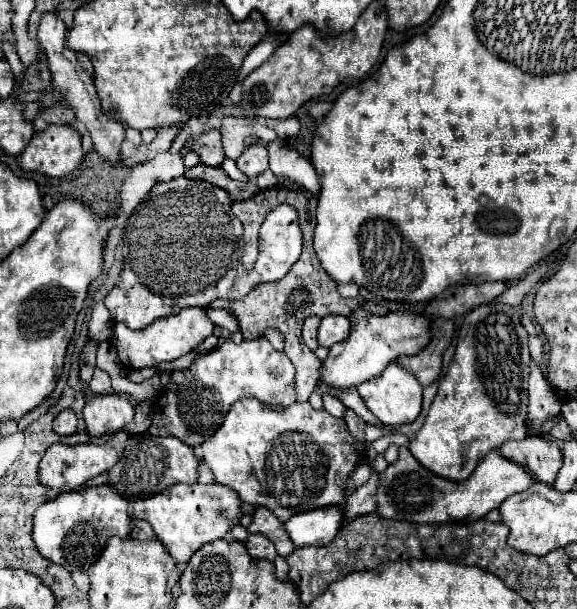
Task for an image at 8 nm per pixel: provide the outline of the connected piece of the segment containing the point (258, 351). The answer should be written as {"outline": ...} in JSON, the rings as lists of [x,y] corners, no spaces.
{"outline":[[[267,338],[243,340],[241,344],[227,340],[209,354],[195,358],[185,372],[173,372],[169,384],[153,402],[153,424],[149,434],[175,436],[189,446],[203,444],[223,424],[229,408],[245,396],[253,396],[273,408],[285,408],[297,400],[295,368]]]}

